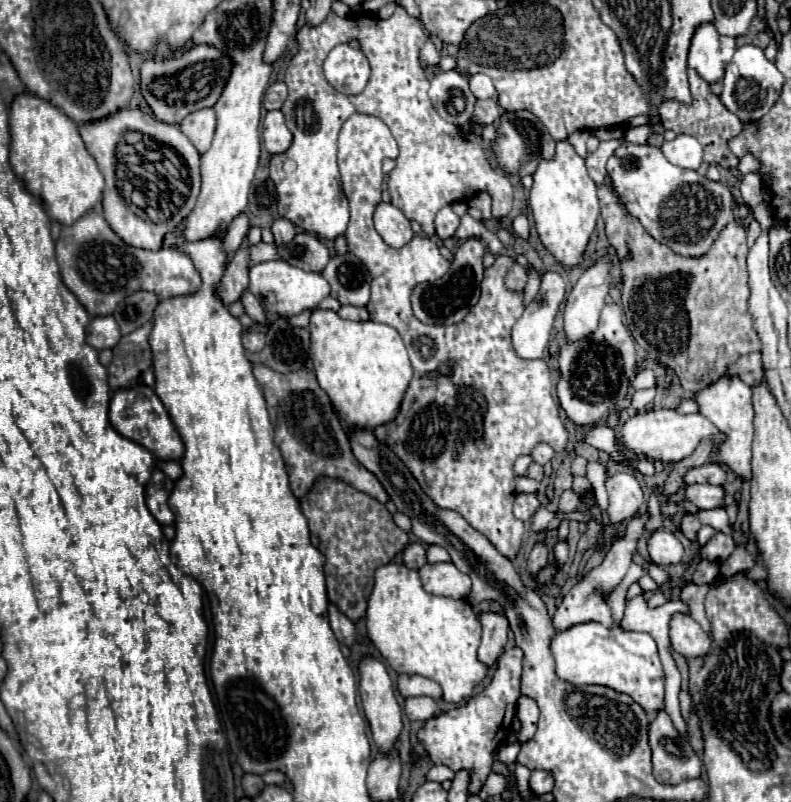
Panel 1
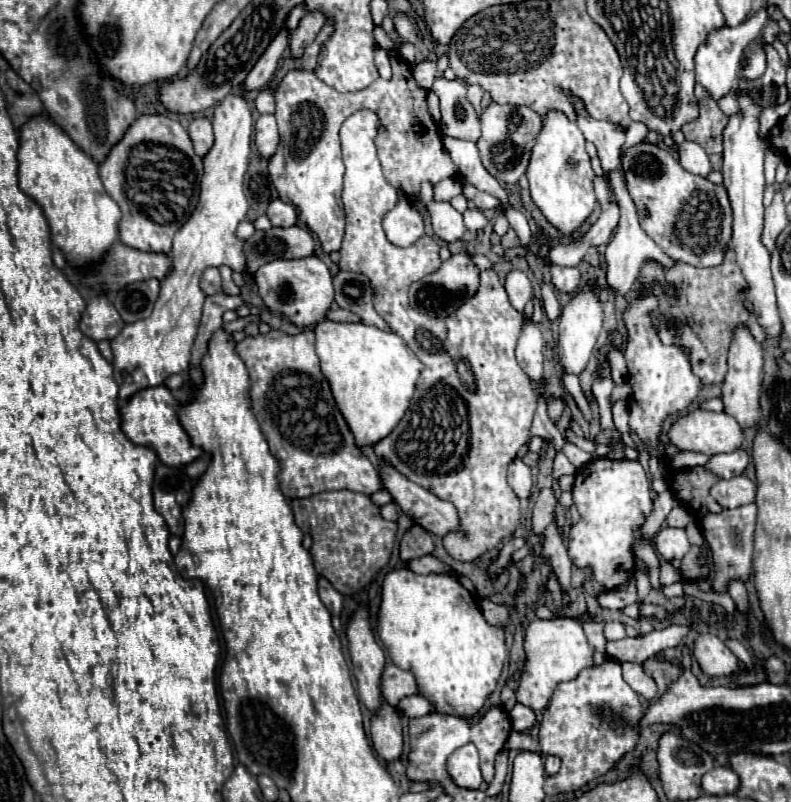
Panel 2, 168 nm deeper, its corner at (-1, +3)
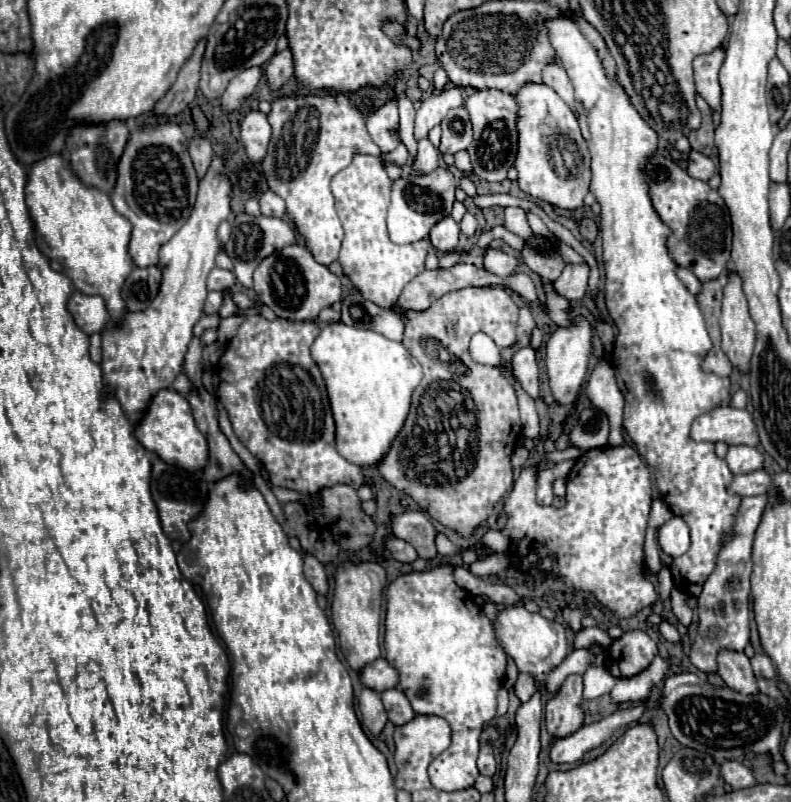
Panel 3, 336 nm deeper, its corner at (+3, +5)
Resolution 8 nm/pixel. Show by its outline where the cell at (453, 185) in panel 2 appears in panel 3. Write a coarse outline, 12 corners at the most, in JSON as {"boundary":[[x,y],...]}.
{"boundary":[[447,167],[393,181],[389,239],[425,239],[451,215]]}

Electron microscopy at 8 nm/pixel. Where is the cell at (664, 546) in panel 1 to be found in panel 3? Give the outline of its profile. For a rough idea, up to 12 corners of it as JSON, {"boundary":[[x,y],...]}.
{"boundary":[[673,517],[659,529],[663,553],[679,557],[689,549],[689,527]]}

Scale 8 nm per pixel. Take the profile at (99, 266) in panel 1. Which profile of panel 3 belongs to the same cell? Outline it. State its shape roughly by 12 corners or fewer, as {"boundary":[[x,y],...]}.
{"boundary":[[215,267],[207,277],[209,291],[231,289],[235,275]]}

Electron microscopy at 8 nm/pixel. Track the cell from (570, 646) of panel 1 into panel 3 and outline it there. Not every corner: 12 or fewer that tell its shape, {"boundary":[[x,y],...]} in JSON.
{"boundary":[[523,605],[495,619],[521,703],[573,649],[569,627]]}

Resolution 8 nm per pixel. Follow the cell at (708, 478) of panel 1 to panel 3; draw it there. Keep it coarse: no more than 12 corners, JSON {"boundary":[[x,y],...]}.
{"boundary":[[731,445],[725,461],[729,471],[761,469],[763,455],[755,447]]}

